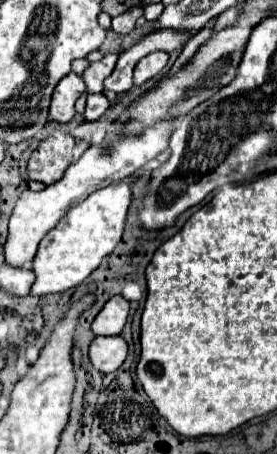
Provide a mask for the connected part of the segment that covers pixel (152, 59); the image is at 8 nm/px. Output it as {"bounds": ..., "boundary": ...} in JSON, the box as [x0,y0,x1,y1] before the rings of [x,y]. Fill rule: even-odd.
{"bounds":[133,51,169,85],"boundary":[[[155,51],[155,53],[149,53],[147,57],[143,57],[135,67],[133,83],[143,85],[145,81],[155,79],[165,69],[167,59],[169,59],[169,53],[165,53],[165,51]]]}

